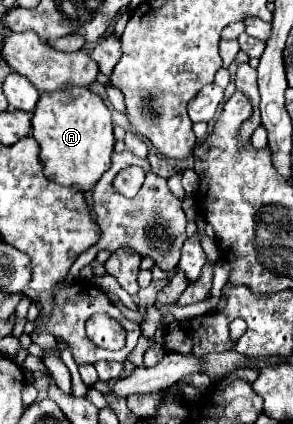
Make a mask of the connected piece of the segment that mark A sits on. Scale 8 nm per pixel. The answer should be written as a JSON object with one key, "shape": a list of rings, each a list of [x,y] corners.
{"shape":[[[66,87],[54,93],[44,93],[36,105],[34,117],[32,117],[32,135],[40,145],[40,161],[44,167],[46,179],[52,179],[54,183],[60,185],[72,185],[78,191],[86,193],[94,189],[102,173],[110,169],[110,155],[114,151],[114,135],[112,135],[112,119],[110,111],[104,105],[104,101],[94,95],[86,87]]]}

